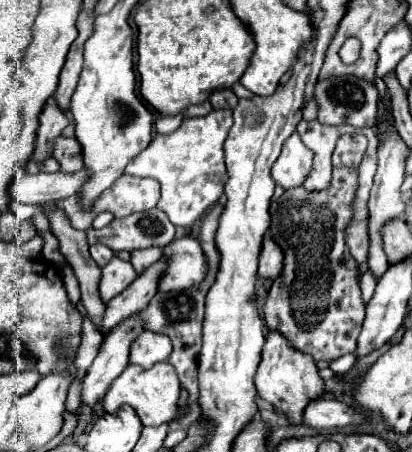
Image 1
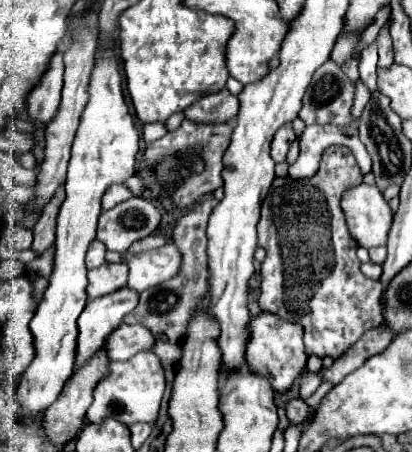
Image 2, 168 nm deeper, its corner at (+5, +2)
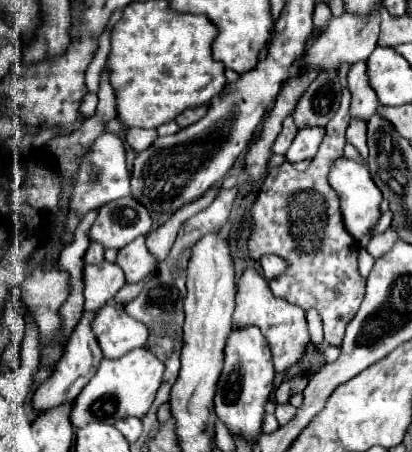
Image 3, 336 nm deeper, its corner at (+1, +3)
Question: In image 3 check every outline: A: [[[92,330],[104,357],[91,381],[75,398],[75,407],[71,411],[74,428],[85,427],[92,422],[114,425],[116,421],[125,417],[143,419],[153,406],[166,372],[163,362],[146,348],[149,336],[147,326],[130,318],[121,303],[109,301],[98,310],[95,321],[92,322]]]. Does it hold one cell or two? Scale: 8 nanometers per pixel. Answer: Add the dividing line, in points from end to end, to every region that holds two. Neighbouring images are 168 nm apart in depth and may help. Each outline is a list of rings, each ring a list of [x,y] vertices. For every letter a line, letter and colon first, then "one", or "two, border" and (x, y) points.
A: two, border (145, 347), (131, 349), (118, 358), (103, 357)

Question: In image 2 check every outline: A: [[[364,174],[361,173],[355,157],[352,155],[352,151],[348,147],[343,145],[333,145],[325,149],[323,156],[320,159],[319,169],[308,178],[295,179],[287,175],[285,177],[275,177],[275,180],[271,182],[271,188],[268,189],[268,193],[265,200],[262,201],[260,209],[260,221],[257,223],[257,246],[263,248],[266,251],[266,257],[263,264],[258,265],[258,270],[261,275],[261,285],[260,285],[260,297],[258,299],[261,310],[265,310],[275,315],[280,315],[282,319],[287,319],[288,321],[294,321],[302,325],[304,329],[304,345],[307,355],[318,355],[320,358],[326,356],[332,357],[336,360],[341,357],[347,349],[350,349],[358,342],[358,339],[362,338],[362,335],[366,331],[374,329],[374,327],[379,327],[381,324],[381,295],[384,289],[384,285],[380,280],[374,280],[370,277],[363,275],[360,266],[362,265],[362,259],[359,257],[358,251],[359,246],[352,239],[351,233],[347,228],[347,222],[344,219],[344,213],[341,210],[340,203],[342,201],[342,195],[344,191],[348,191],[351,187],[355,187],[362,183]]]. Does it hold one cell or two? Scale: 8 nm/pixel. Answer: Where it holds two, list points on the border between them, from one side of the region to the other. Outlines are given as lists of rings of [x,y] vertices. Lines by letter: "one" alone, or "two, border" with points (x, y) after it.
A: one

